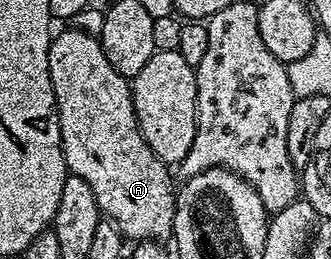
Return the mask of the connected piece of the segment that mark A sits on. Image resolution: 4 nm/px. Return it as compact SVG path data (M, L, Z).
M74 26L67 27L64 32L56 31L52 35L49 50L49 78L53 82L67 171L77 178L85 178L85 182L91 184L100 213L114 223L128 241L170 241L173 236L177 188L171 185L168 165L157 158L141 134L128 77L113 70L109 58L105 58L105 50L98 36L85 34Z

